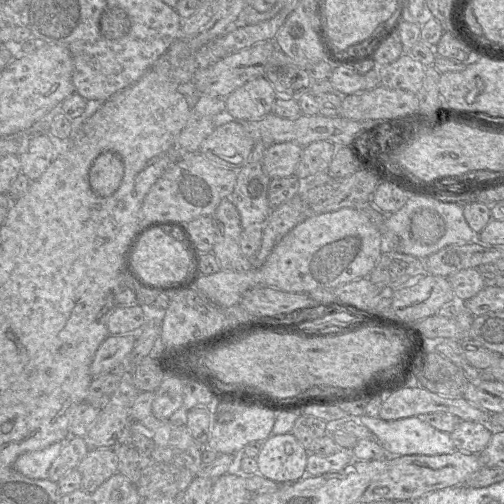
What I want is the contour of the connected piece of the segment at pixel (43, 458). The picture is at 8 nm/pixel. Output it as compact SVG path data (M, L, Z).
M56 442L45 449L24 453L16 459L14 468L28 478L47 479L48 470L54 459L58 457L63 445L64 442Z

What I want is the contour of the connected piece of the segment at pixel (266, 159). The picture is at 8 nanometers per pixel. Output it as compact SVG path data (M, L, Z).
M294 142L271 144L267 147L262 160L263 170L271 179L293 175L302 152L303 147Z

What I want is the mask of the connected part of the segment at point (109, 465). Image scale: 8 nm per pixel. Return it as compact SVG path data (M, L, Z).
M112 449L90 450L78 464L81 490L92 494L104 481L117 472L117 459Z

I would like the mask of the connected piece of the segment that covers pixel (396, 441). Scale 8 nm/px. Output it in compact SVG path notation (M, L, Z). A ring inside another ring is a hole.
M346 415L345 420L361 423L373 433L388 456L440 455L452 453L455 448L449 433L439 431L417 416L397 420L383 420L379 417Z

